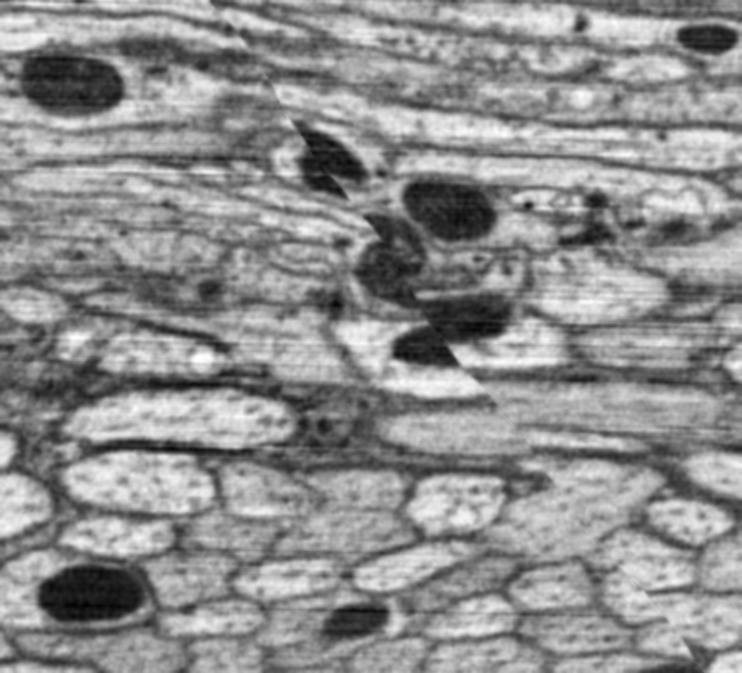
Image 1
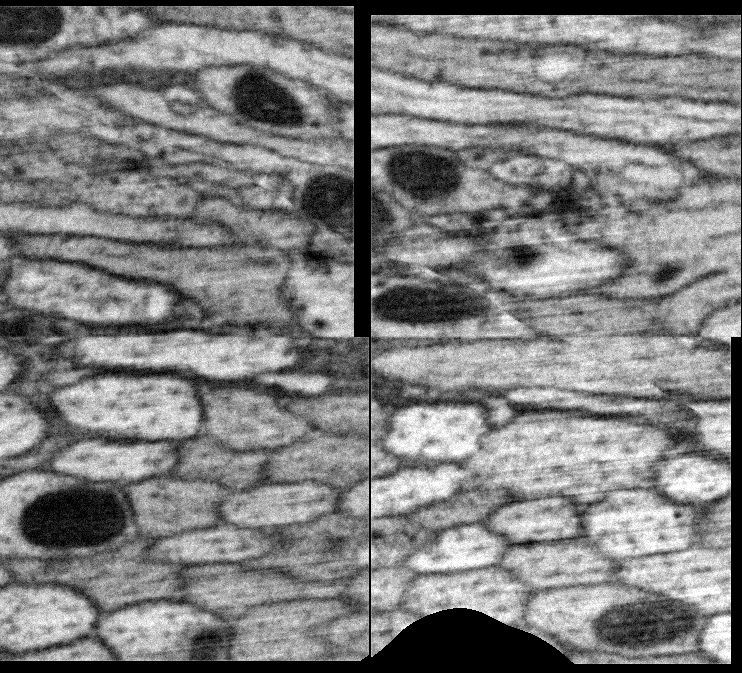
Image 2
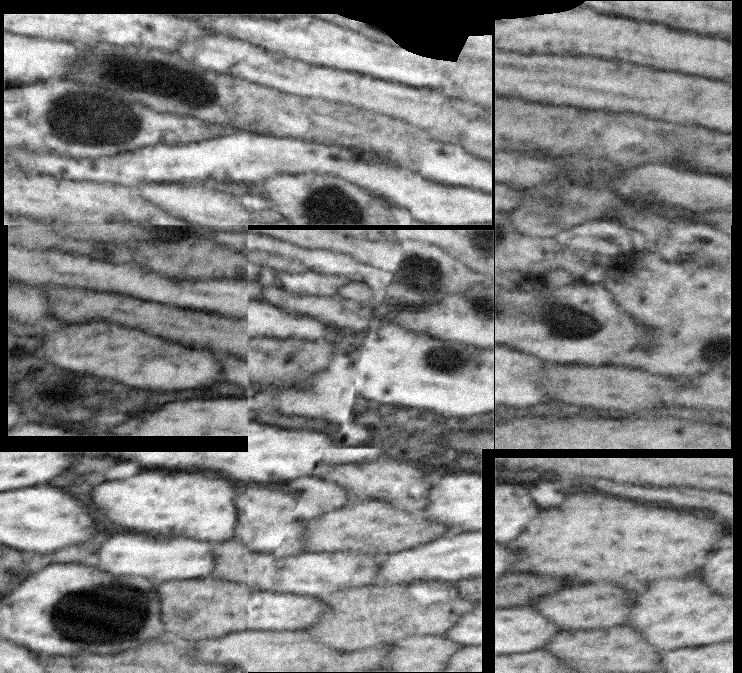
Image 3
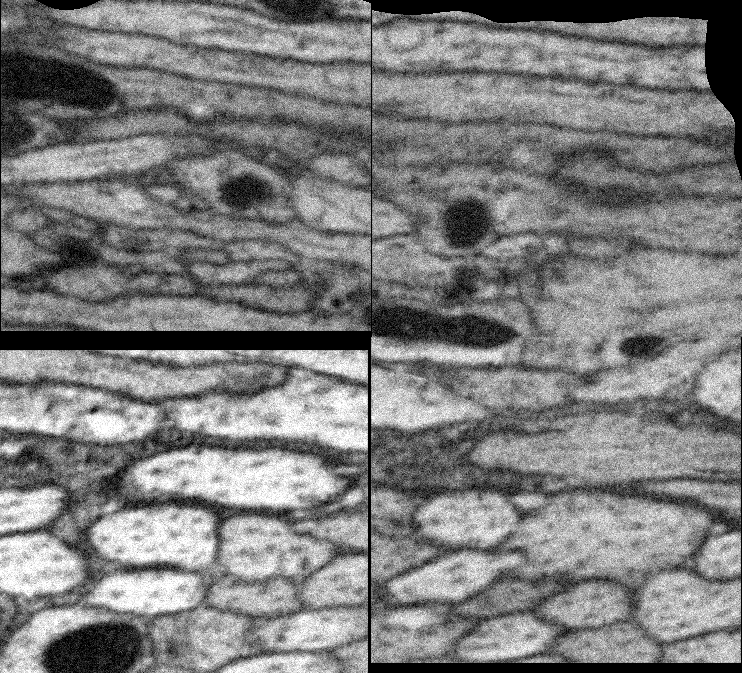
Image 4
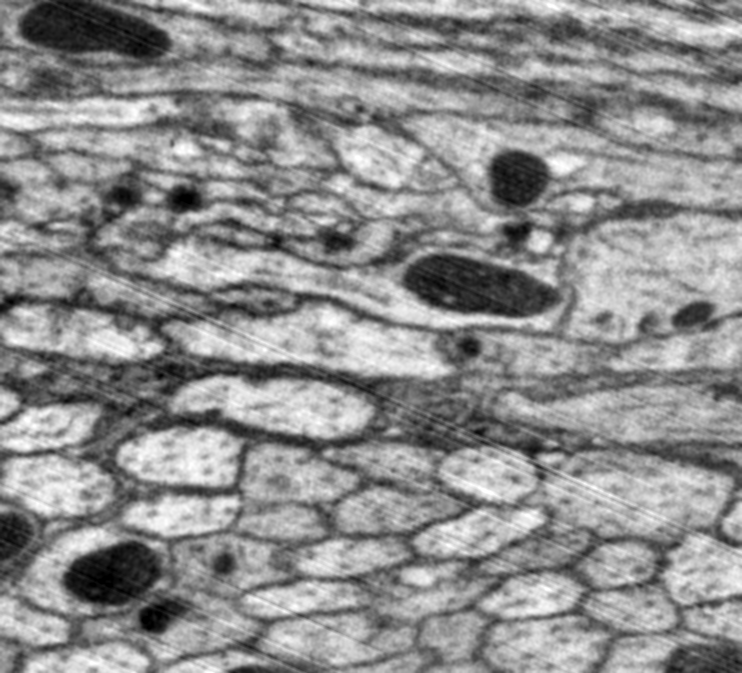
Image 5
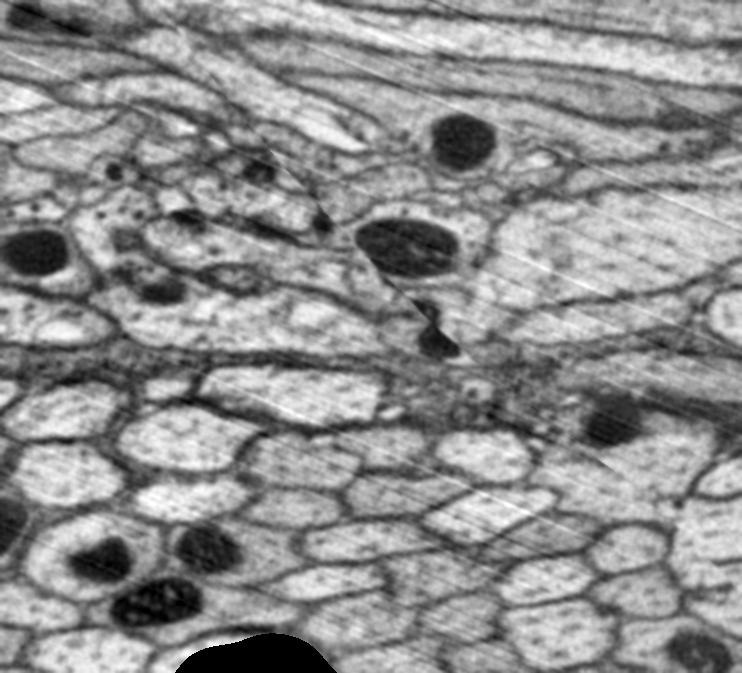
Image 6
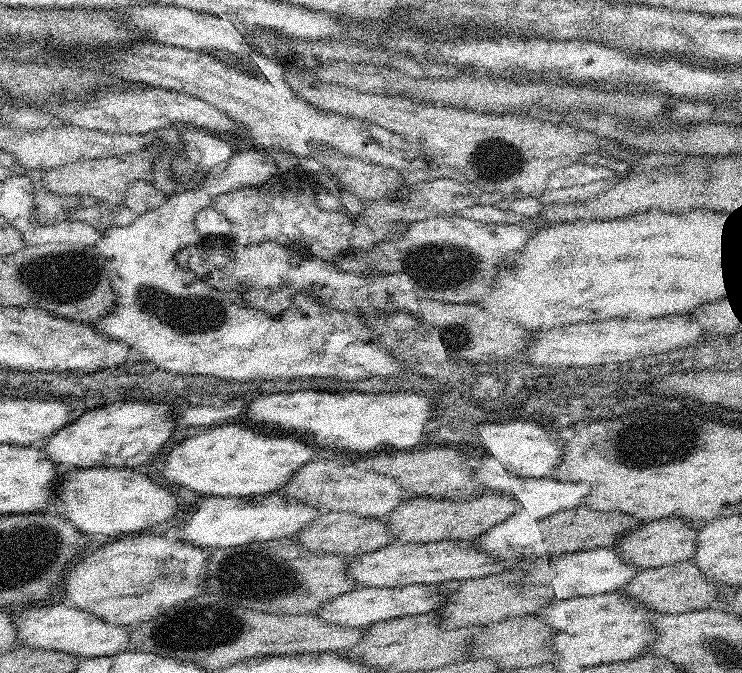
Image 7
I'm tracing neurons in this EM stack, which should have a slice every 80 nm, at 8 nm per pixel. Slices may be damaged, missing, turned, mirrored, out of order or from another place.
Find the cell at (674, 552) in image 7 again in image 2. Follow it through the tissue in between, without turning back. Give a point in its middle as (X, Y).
(547, 519)

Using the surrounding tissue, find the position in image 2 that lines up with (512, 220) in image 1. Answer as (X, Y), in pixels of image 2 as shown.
(488, 191)

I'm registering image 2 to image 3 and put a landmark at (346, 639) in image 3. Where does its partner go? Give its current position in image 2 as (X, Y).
(329, 568)

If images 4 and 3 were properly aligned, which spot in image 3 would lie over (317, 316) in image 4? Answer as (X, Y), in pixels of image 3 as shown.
(402, 296)

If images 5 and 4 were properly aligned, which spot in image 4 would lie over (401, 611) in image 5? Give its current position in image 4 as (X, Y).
(393, 655)

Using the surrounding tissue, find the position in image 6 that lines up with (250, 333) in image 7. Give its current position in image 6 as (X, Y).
(217, 307)

